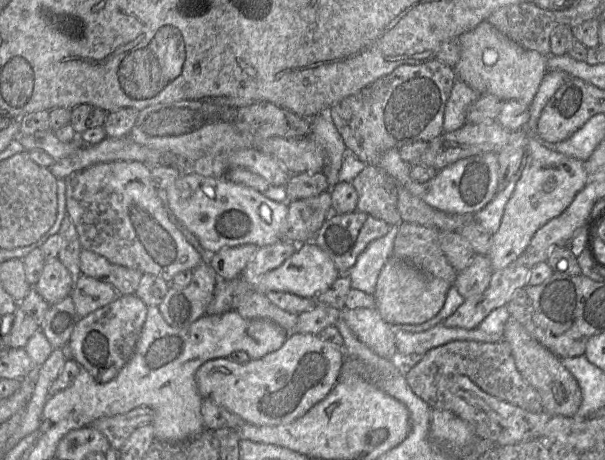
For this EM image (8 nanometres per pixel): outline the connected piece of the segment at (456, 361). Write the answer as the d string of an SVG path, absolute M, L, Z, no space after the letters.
M504 339L491 343L449 342L423 354L422 358L404 373L411 390L432 409L449 411L467 422L476 437L485 441L496 441L503 431L502 427L483 410L469 405L448 389L448 381L454 375L465 375L487 394L524 410L534 413L544 411L539 393L518 371L510 345Z

